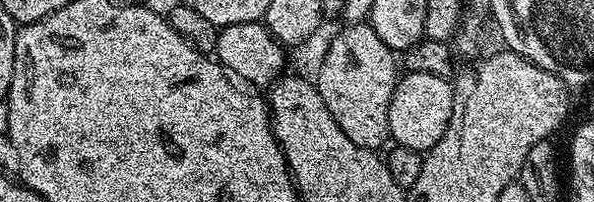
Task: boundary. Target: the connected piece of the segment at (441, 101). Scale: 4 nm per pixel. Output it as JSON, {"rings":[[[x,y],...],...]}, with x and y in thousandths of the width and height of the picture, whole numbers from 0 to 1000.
{"rings":[[[682,356],[670,391],[655,530],[655,668],[673,728],[717,757],[746,683],[763,559],[763,416],[732,366]]]}

